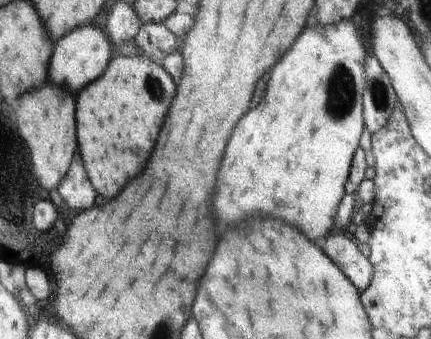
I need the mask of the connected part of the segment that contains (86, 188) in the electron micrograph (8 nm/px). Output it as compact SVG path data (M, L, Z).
M81 153L76 155L75 163L72 164L64 184L60 186L59 193L67 205L74 210L90 210L92 206L96 206L98 192L95 185L92 186L90 182L90 174Z

